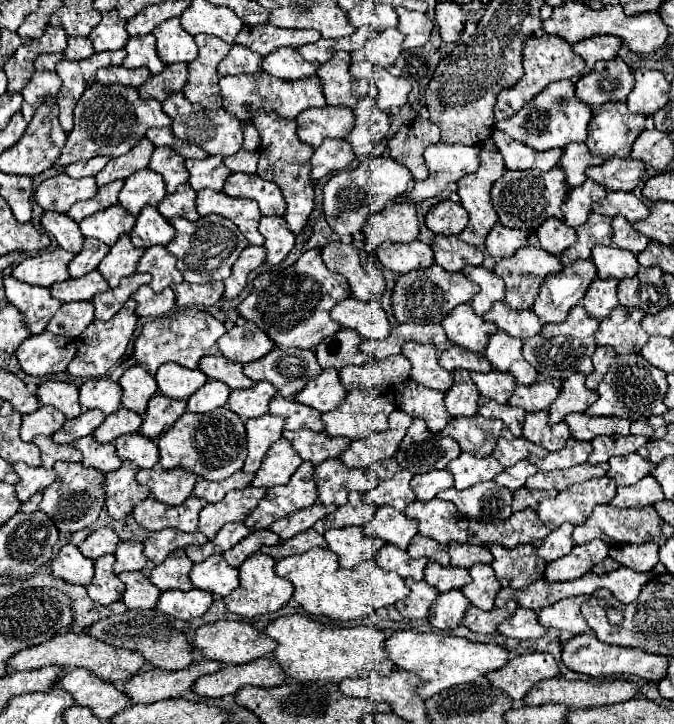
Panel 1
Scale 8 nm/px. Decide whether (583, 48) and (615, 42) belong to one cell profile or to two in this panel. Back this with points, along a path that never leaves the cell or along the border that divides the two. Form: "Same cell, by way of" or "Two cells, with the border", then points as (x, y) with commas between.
Same cell, by way of (599, 45)

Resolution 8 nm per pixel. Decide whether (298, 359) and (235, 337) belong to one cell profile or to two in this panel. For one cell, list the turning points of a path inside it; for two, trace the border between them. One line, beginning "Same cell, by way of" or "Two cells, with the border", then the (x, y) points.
Two cells, with the border (243, 365), (266, 356), (275, 347)

